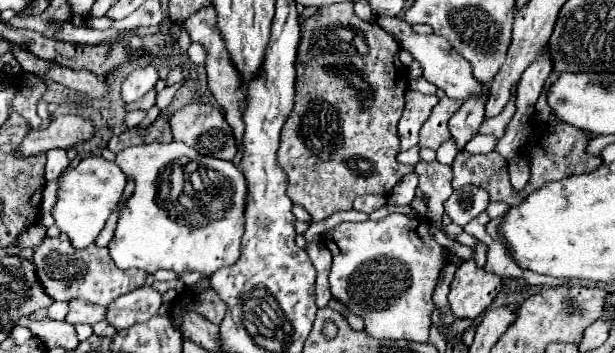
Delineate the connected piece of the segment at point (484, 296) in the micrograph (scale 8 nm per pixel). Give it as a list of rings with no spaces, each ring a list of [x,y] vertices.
[[[474,260],[458,266],[450,284],[450,310],[458,318],[478,318],[500,292],[500,276],[478,268]]]

